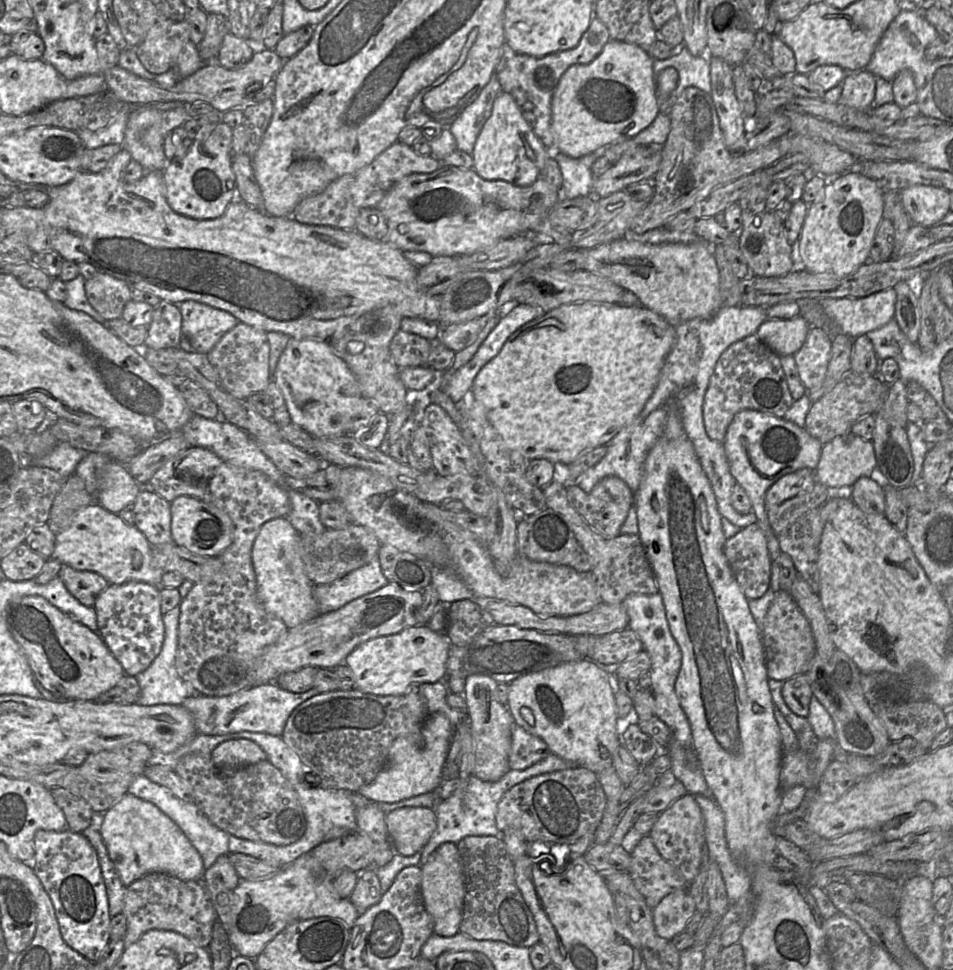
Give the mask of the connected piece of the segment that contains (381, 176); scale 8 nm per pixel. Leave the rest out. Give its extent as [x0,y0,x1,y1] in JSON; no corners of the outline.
[292,142,439,230]

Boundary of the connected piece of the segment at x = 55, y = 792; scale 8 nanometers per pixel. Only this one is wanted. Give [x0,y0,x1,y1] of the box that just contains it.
[50,786,94,833]

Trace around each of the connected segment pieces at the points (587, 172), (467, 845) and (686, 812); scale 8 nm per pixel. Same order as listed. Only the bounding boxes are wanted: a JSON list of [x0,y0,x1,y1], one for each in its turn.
[[552,149,603,199],[457,836,540,948],[648,794,705,884]]

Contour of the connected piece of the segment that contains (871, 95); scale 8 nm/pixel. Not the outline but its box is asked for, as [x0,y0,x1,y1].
[840,69,876,110]

